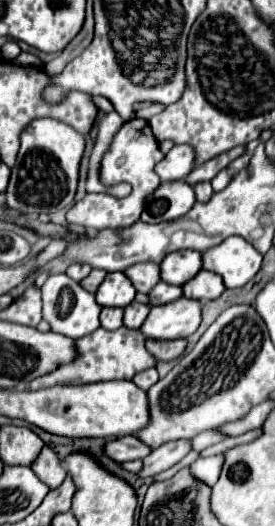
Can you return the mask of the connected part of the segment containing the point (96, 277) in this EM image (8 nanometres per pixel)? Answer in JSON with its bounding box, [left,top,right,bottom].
[81,270,107,292]

